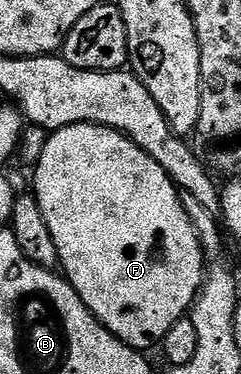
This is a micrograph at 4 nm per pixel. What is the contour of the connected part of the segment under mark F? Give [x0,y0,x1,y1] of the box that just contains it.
[32,123,208,353]

